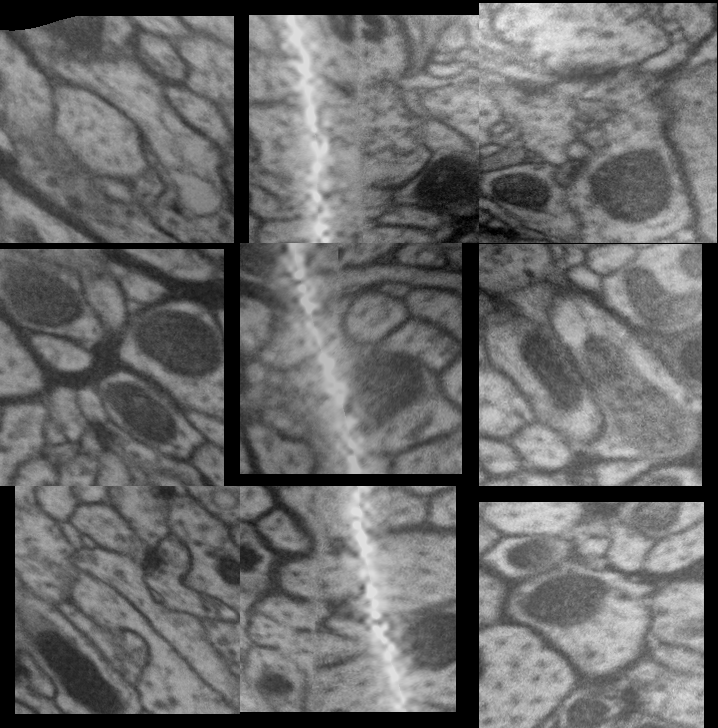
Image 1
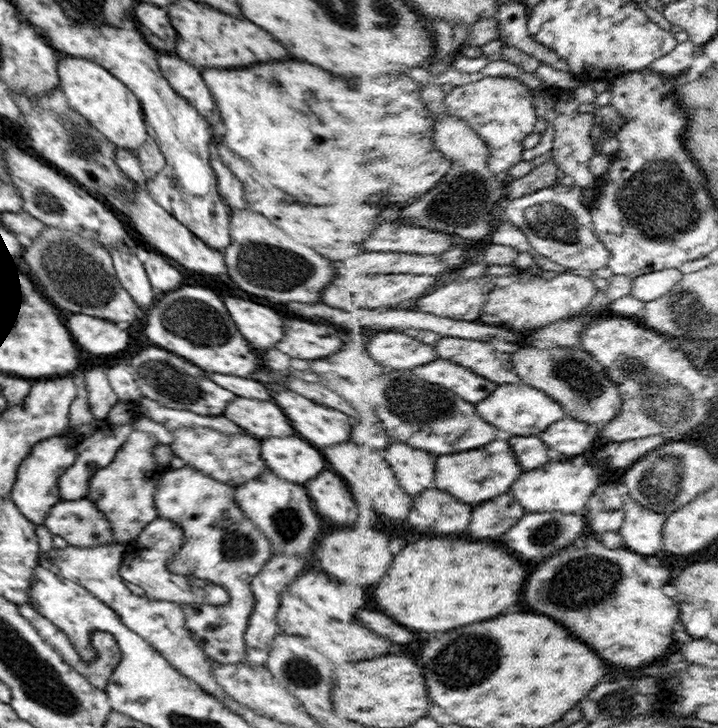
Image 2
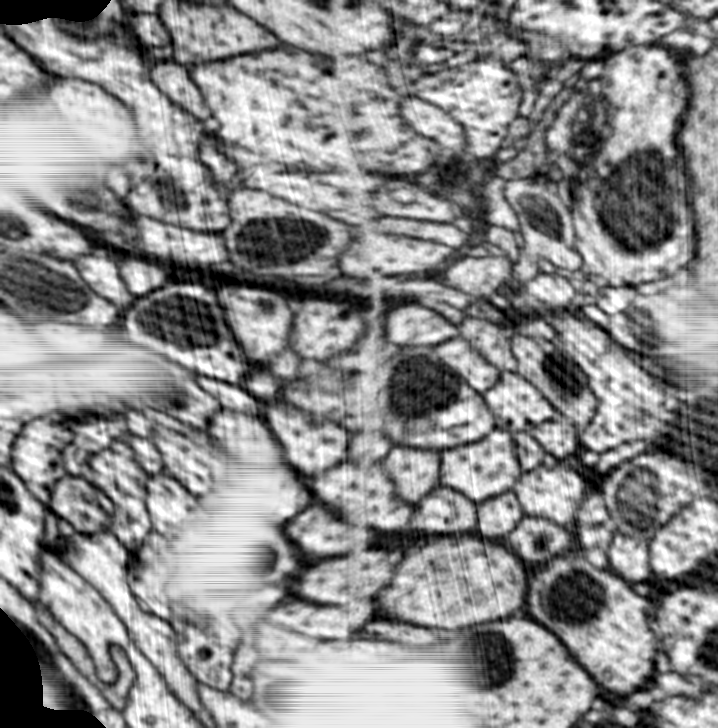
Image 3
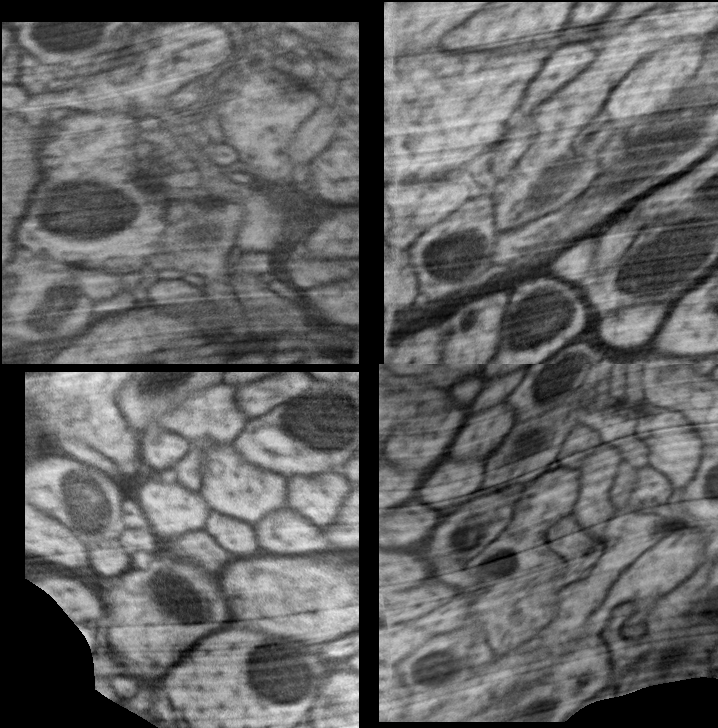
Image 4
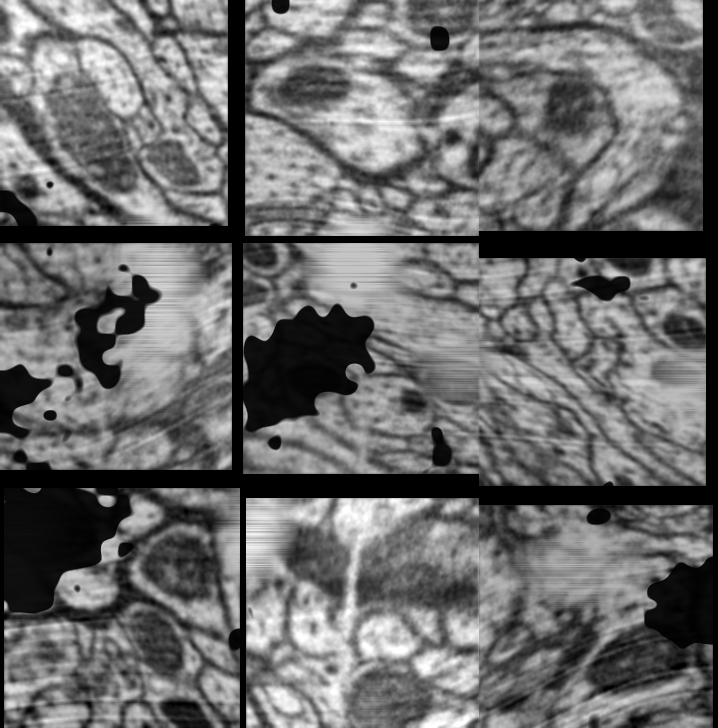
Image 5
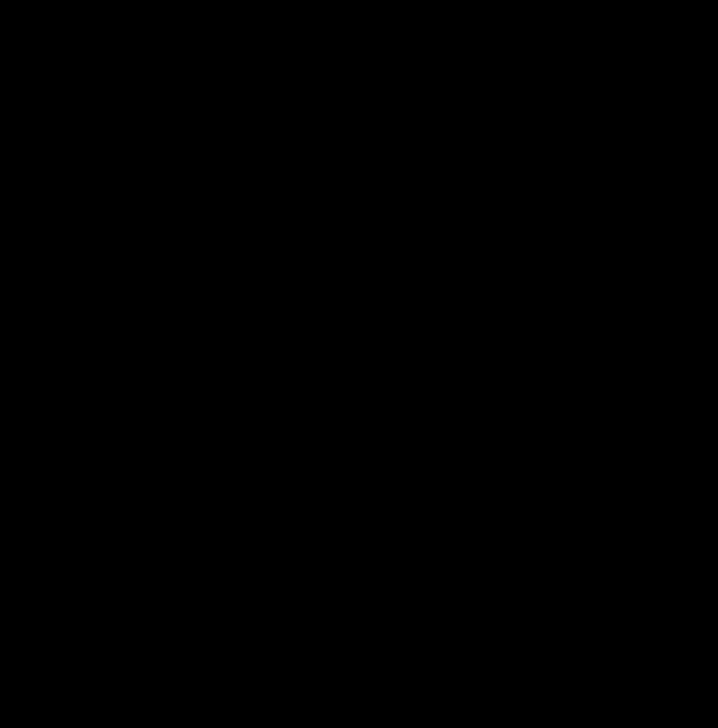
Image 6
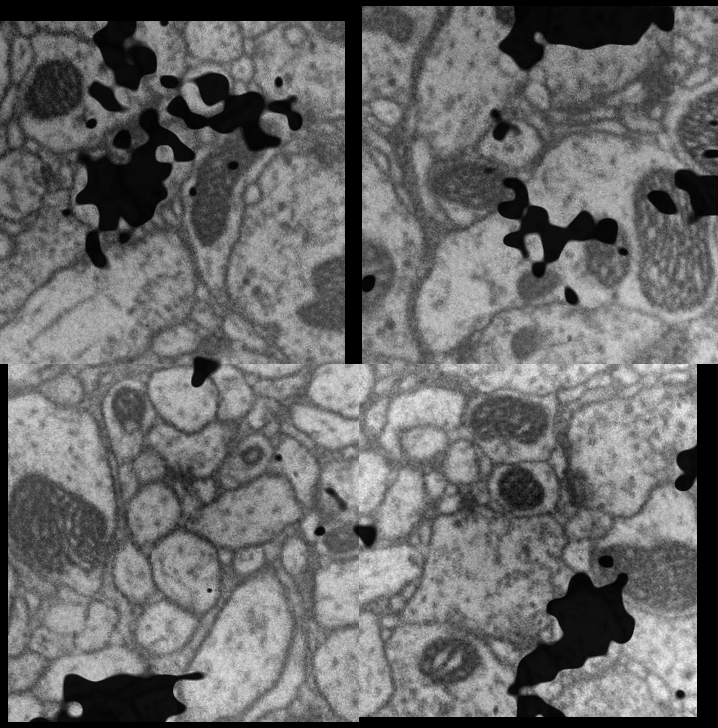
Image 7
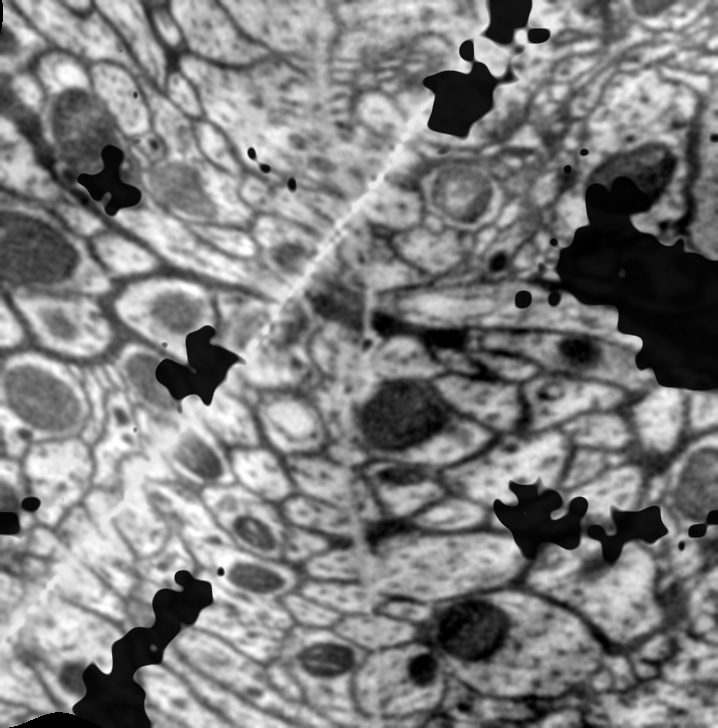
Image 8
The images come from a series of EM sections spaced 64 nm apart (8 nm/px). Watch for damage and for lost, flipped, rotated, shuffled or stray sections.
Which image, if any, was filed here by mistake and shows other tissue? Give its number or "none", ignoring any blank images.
7

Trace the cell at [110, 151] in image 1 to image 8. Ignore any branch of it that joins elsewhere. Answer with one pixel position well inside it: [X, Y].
[122, 95]

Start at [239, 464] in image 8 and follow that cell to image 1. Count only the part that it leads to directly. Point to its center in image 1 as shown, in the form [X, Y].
[240, 497]

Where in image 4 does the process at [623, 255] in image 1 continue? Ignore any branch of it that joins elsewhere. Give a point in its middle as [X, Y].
[95, 285]

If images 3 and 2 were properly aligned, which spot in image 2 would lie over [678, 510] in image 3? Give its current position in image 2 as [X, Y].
[700, 492]

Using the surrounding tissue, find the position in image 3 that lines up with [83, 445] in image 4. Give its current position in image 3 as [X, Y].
[630, 440]

